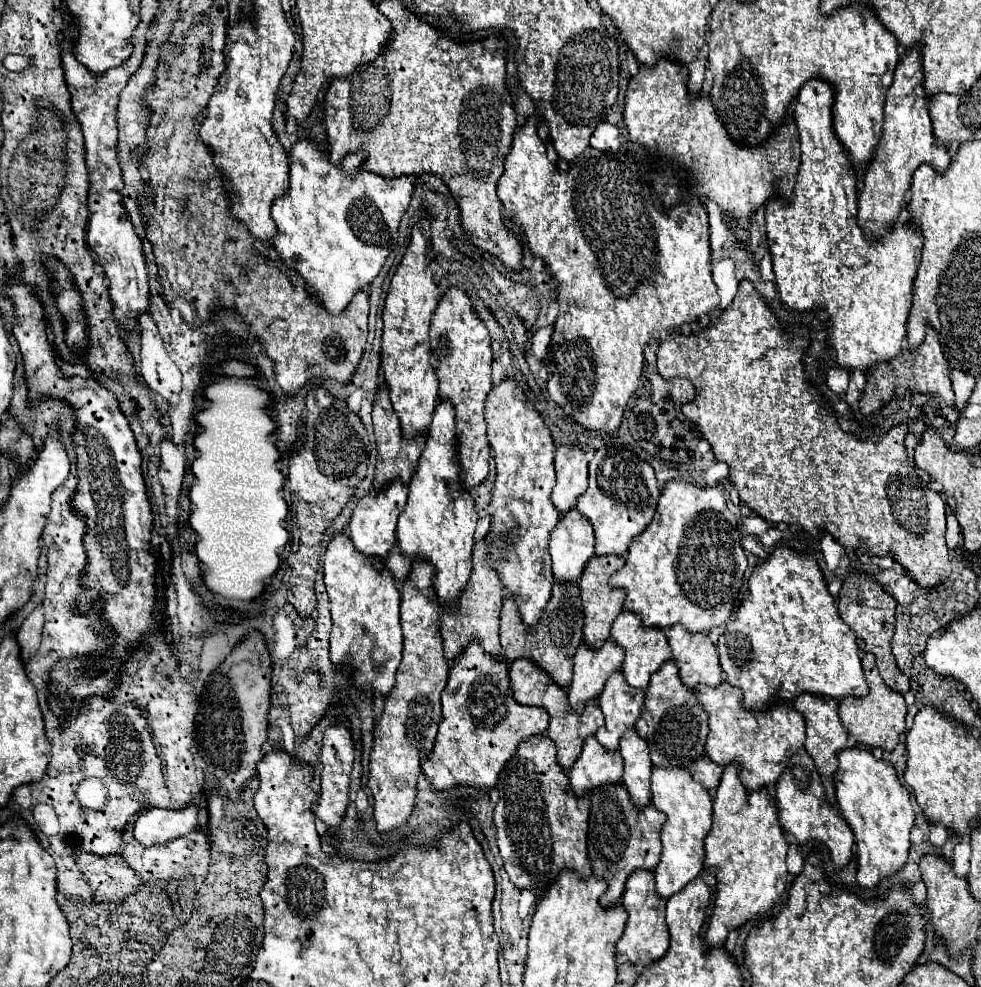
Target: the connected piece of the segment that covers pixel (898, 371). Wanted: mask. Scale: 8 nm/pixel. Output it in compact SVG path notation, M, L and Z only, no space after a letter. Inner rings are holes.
M928 328L928 334L924 338L924 346L920 346L916 352L904 350L900 358L888 362L888 364L876 364L866 374L866 388L860 396L860 412L864 416L872 416L874 412L880 412L890 400L896 398L896 390L912 390L912 394L934 394L944 400L946 406L956 406L956 396L950 382L950 366L942 356L940 340L932 328Z

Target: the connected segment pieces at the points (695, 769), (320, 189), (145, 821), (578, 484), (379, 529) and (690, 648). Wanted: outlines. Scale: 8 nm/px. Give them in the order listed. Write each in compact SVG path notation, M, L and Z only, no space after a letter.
M698 758L692 766L690 766L690 774L696 782L702 782L704 788L708 788L710 792L714 792L718 788L718 782L722 778L722 766L714 764L710 758Z
M300 140L292 146L288 194L272 204L272 218L278 228L278 238L274 242L276 252L288 268L296 270L304 278L310 298L320 302L320 306L324 306L330 314L340 314L350 304L354 294L370 286L378 276L390 254L388 242L396 242L400 220L406 214L414 192L410 176L382 178L372 172L360 172L358 166L362 162L364 154L354 152L348 154L340 166L334 166L314 142Z
M190 804L178 811L149 808L134 823L133 835L144 846L164 844L172 838L194 832L198 826L196 816L198 816L196 804Z
M560 446L556 450L556 486L552 492L552 504L560 516L576 508L580 494L588 488L588 460L582 450L572 446Z
M400 480L392 482L392 486L386 486L380 492L372 492L372 494L364 496L356 504L350 524L348 524L348 534L350 534L350 540L354 542L356 550L366 556L372 556L372 558L386 560L388 552L392 550L392 546L396 542L396 522L398 522L398 516L404 510L404 506L406 506L406 488Z
M672 626L666 630L666 636L674 652L672 660L680 670L680 680L688 690L698 684L722 684L722 668L708 634L690 634L684 626Z

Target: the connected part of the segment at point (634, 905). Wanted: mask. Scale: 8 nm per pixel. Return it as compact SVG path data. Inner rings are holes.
M636 870L624 888L622 894L622 906L628 912L628 922L622 938L616 942L616 954L624 956L626 962L638 964L640 968L646 968L660 960L670 944L670 934L666 926L666 900L660 898L654 890L654 878L648 870Z

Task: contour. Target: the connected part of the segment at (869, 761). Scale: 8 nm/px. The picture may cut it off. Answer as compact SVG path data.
M860 748L840 752L834 786L840 816L848 822L856 840L858 884L862 888L876 888L880 880L896 874L908 860L910 830L914 826L910 792L900 784L890 762L876 760L870 750Z

